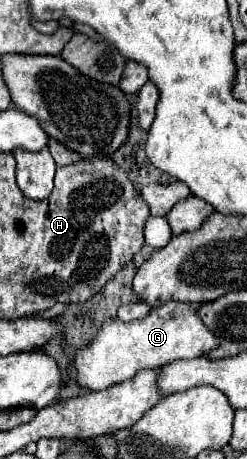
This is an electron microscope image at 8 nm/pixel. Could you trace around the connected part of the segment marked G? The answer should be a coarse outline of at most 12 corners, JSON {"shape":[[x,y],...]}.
{"shape":[[194,307],[104,321],[76,351],[76,383],[102,391],[216,345]]}

